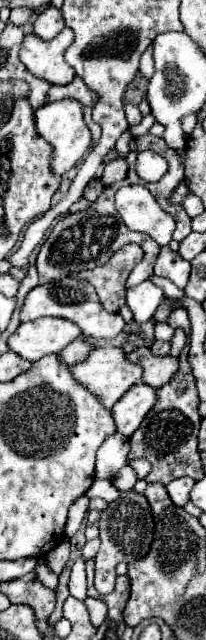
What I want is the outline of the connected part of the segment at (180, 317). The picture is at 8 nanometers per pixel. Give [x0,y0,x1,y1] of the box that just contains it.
[168,309,190,337]

